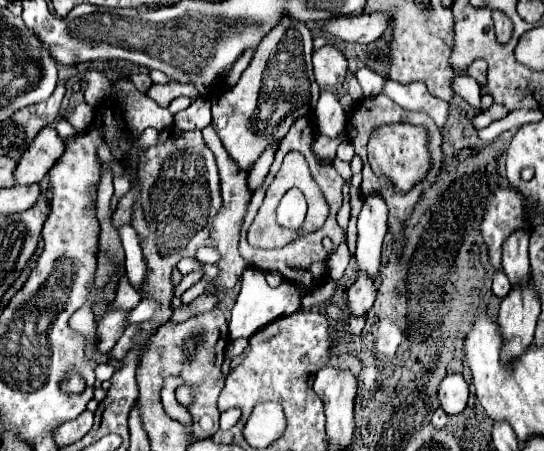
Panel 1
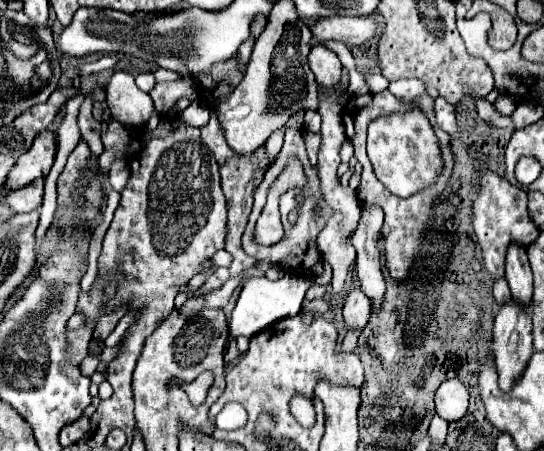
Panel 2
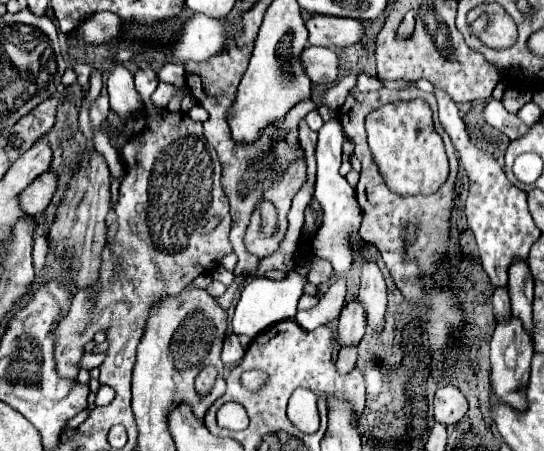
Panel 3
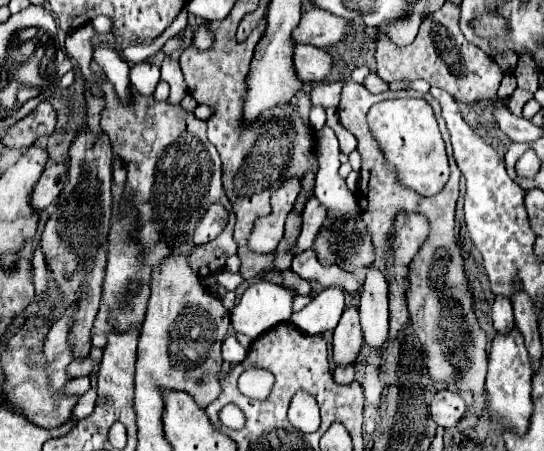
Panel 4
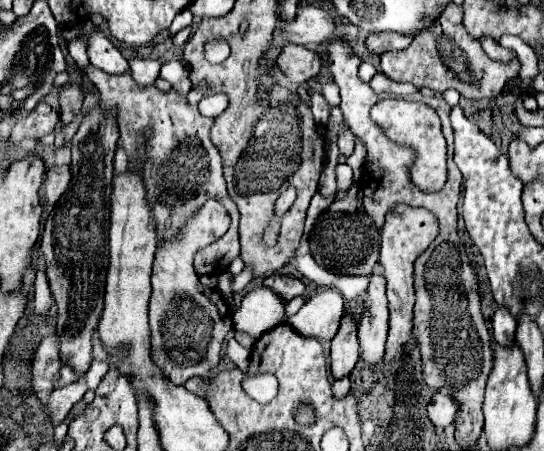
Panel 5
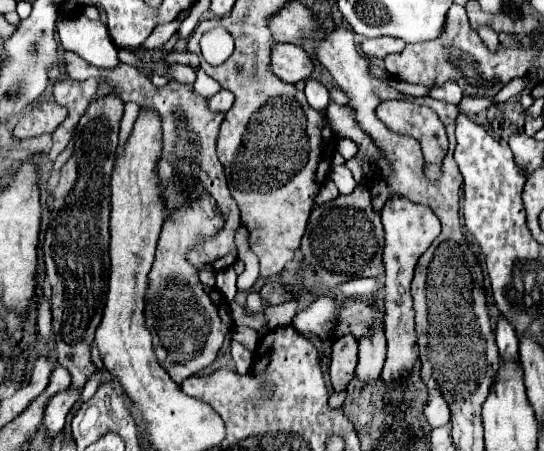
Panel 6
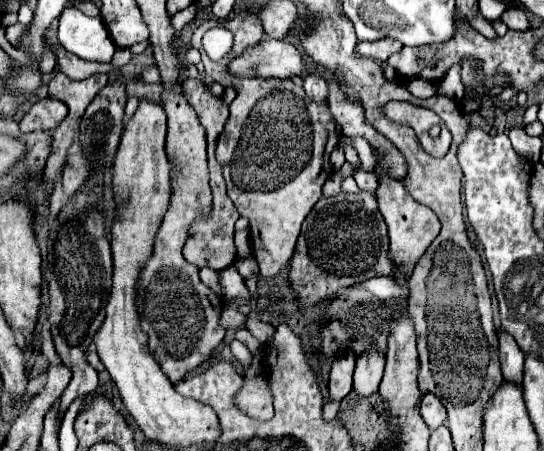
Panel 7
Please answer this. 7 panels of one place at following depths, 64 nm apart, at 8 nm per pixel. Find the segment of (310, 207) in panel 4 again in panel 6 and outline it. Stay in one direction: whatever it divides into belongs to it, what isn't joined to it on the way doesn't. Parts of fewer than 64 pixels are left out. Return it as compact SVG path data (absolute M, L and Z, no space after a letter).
M326 182L319 193L317 194L314 200L313 208L319 206L320 204L324 204L326 202L330 202L330 200L334 200L339 196L339 191L334 182Z

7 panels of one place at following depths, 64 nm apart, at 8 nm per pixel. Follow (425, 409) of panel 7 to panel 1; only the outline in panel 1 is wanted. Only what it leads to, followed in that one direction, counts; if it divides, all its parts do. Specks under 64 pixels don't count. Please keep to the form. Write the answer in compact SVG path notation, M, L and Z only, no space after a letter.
M450 374L446 380L442 380L438 388L438 402L440 402L440 408L450 416L460 414L466 408L468 384L460 374Z

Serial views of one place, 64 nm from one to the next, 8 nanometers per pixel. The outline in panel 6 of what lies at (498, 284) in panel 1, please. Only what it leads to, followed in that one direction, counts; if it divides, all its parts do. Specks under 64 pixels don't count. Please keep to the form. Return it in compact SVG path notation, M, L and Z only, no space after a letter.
M500 318L496 324L496 344L500 348L500 360L502 362L518 362L520 354L518 354L518 338L514 328L508 324L506 318Z

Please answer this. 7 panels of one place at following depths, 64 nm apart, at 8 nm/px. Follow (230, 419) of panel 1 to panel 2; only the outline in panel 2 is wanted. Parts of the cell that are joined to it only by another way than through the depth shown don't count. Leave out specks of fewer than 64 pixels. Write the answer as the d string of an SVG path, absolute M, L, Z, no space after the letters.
M226 404L216 416L216 426L220 430L236 430L242 426L242 422L246 422L246 416L240 404Z

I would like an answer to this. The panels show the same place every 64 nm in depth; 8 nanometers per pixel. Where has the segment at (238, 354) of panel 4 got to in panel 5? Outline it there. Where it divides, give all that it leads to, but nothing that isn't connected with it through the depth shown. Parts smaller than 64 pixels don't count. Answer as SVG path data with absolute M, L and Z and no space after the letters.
M234 338L228 340L228 350L226 350L226 354L232 358L232 362L234 362L242 372L248 370L248 364L250 364L250 350L244 348L244 346L240 346Z

